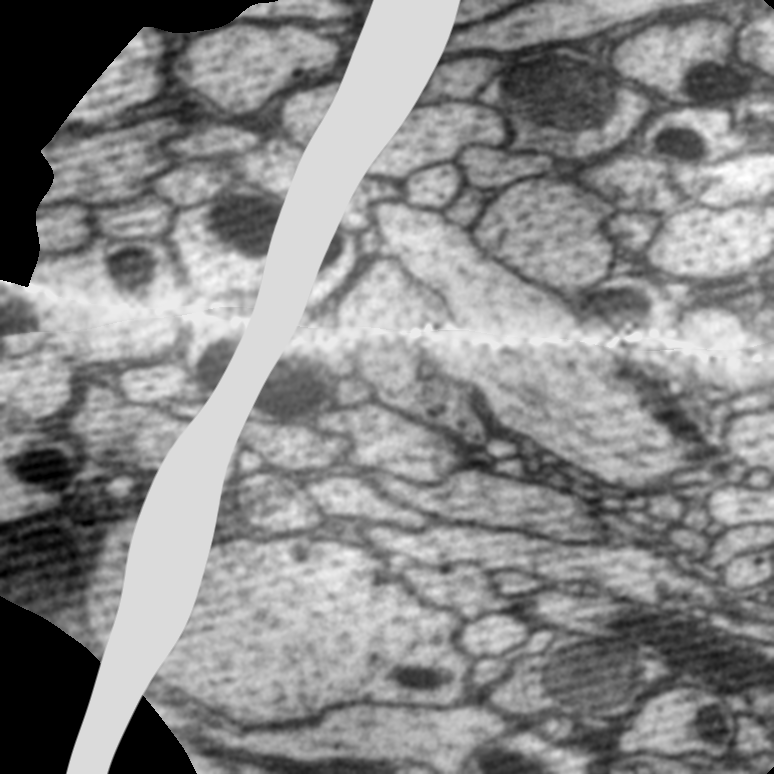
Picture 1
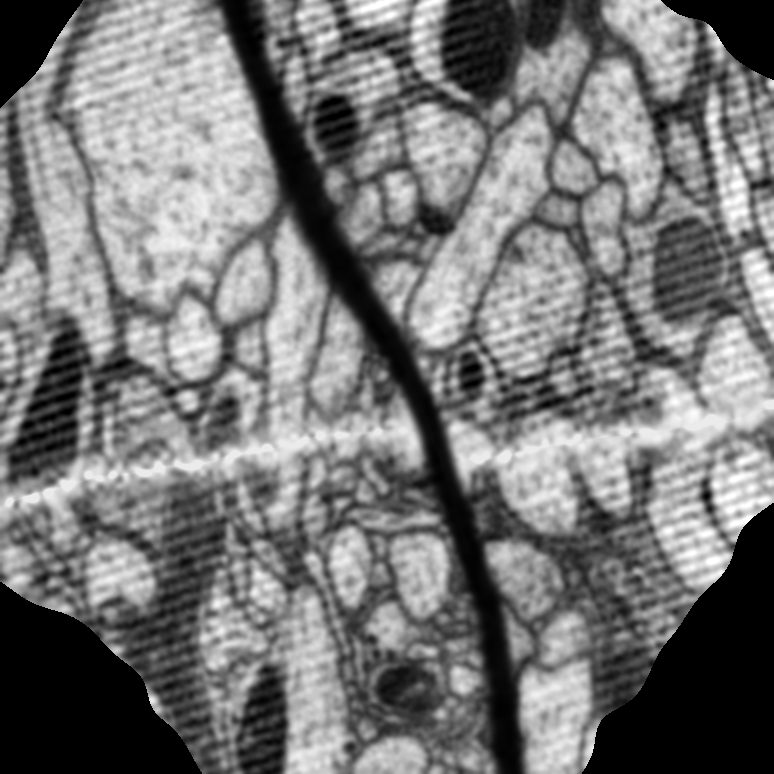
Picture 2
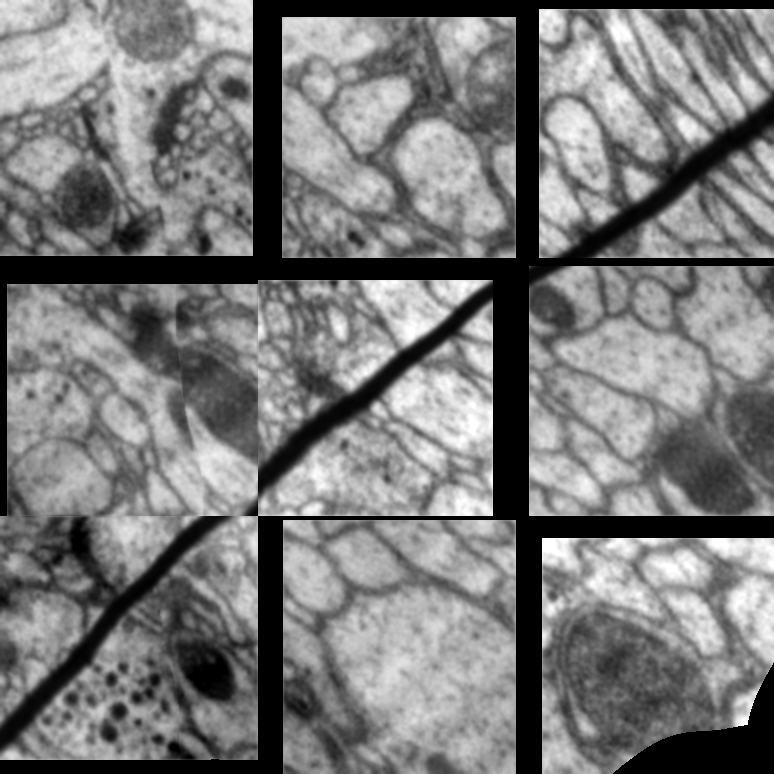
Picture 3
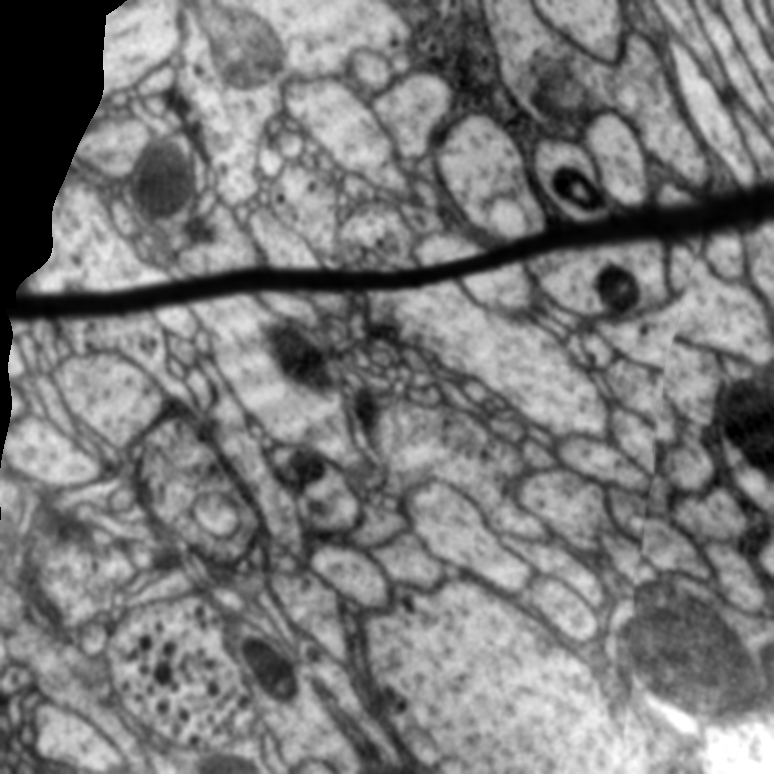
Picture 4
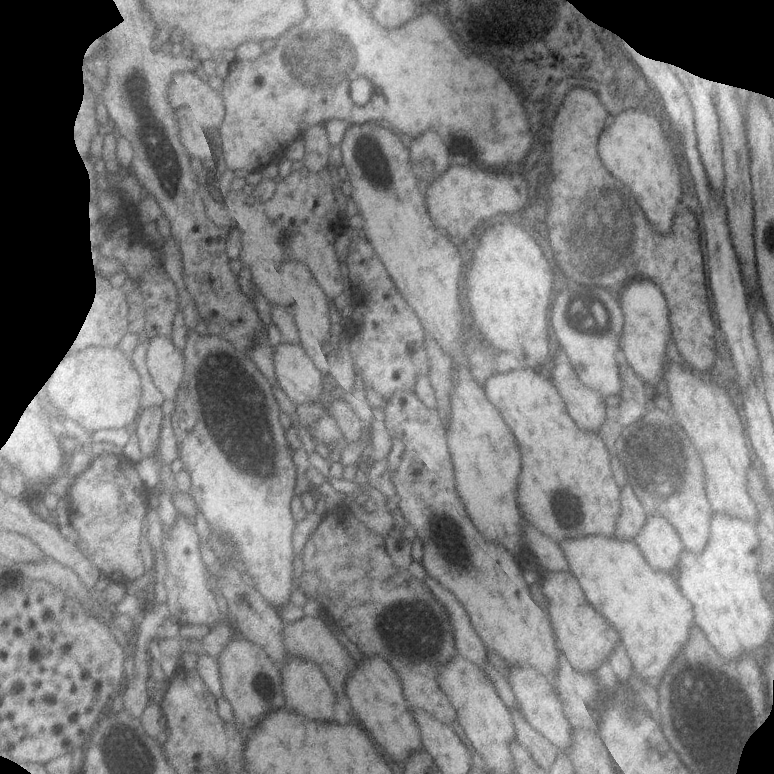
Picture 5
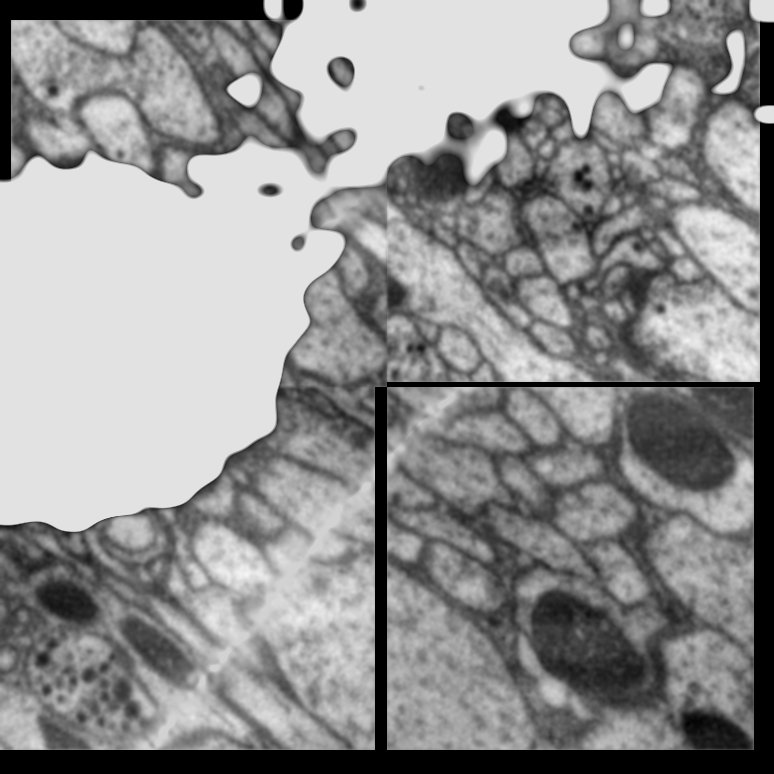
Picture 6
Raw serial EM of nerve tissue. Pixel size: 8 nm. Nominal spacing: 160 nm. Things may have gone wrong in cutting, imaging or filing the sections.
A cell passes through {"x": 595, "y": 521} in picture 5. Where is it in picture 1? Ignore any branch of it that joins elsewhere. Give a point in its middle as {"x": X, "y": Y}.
{"x": 546, "y": 228}

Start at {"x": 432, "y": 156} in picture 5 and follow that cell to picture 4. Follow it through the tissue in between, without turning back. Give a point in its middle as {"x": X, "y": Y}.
{"x": 373, "y": 72}

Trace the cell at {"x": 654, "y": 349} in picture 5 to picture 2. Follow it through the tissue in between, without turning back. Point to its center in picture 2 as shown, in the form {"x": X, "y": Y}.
{"x": 670, "y": 407}

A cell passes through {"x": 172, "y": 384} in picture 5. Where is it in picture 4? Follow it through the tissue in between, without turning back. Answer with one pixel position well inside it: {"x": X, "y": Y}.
{"x": 178, "y": 320}

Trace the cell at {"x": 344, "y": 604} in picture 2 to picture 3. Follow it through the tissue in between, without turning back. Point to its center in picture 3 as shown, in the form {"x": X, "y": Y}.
{"x": 241, "y": 334}

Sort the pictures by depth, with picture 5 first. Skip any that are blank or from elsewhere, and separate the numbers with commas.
5, 3, 4, 6, 2, 1

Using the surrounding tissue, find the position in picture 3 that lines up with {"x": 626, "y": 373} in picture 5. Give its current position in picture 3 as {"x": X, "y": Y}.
{"x": 604, "y": 212}

